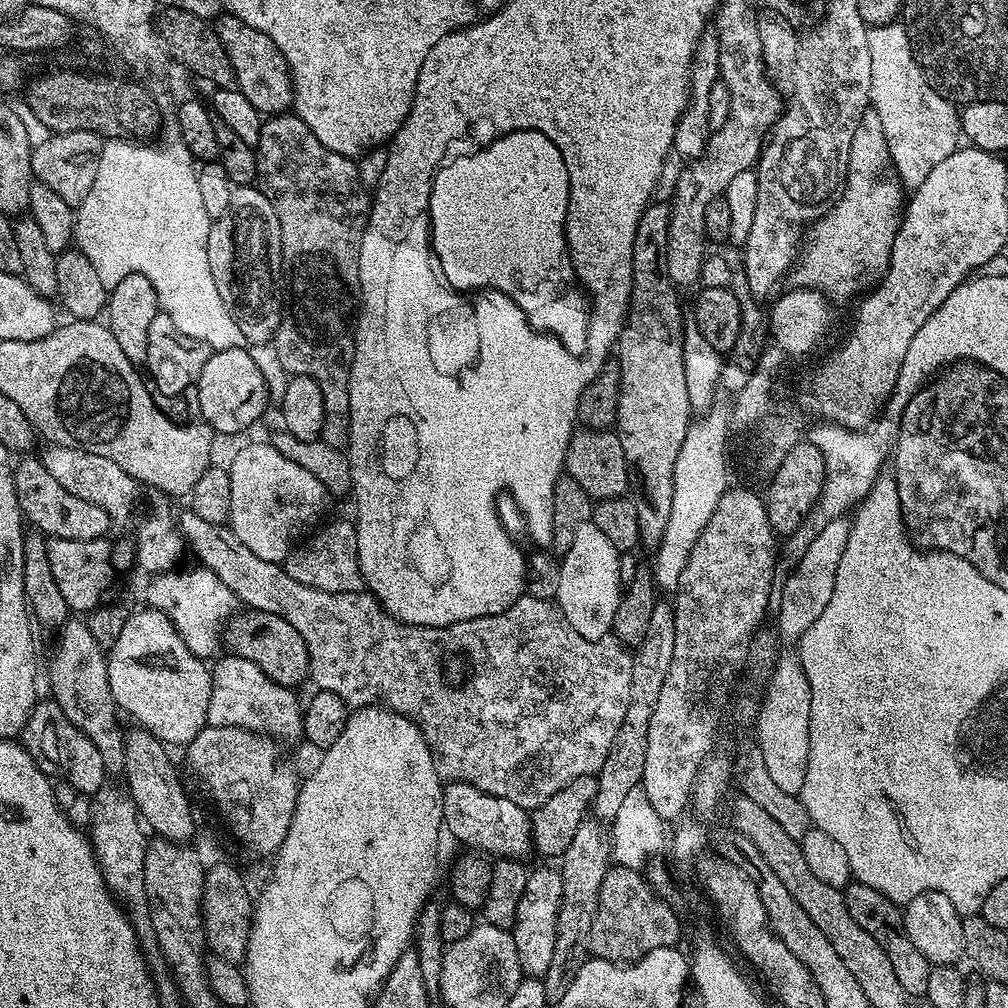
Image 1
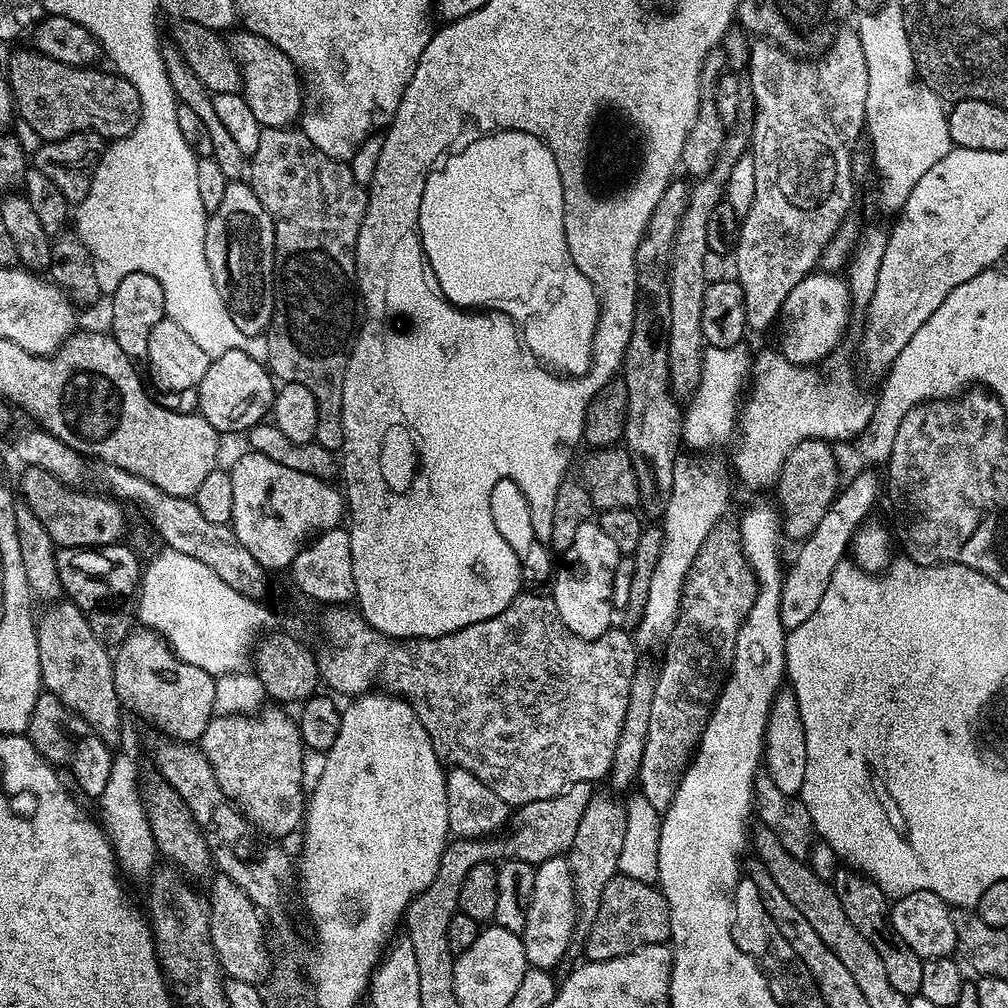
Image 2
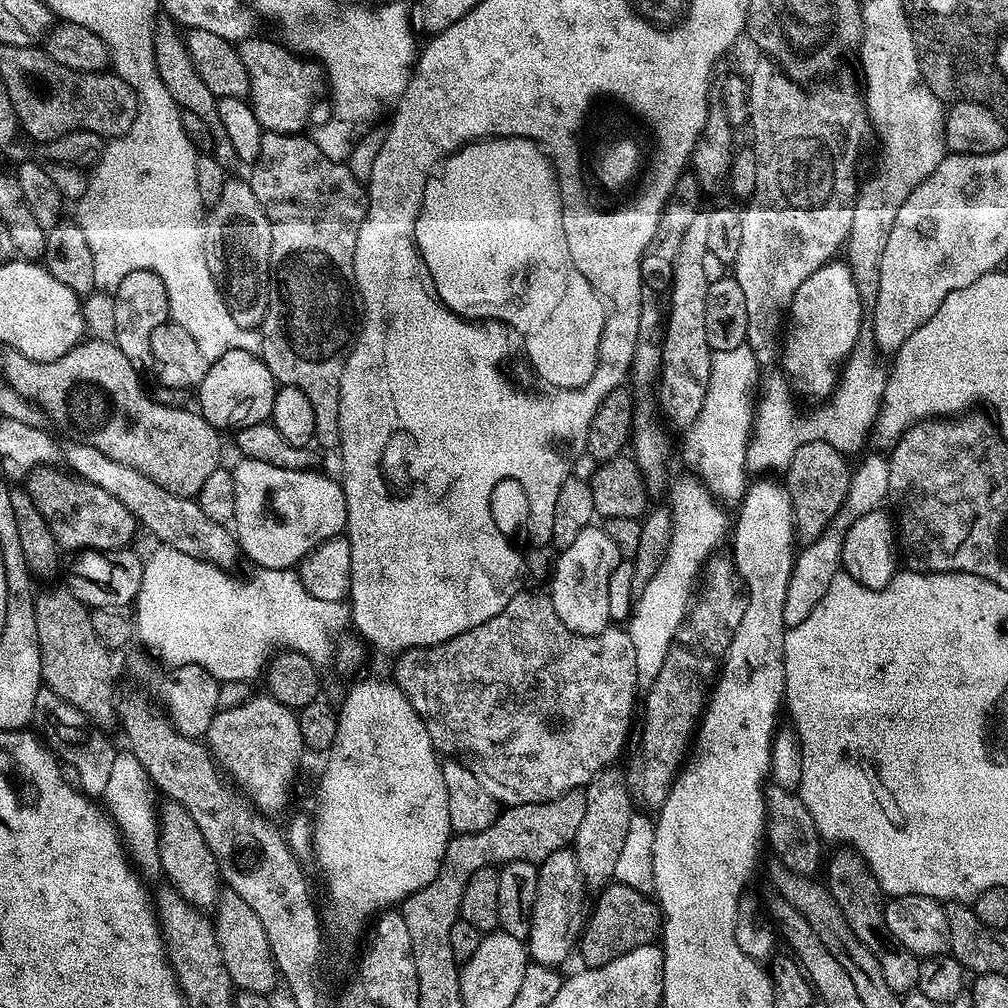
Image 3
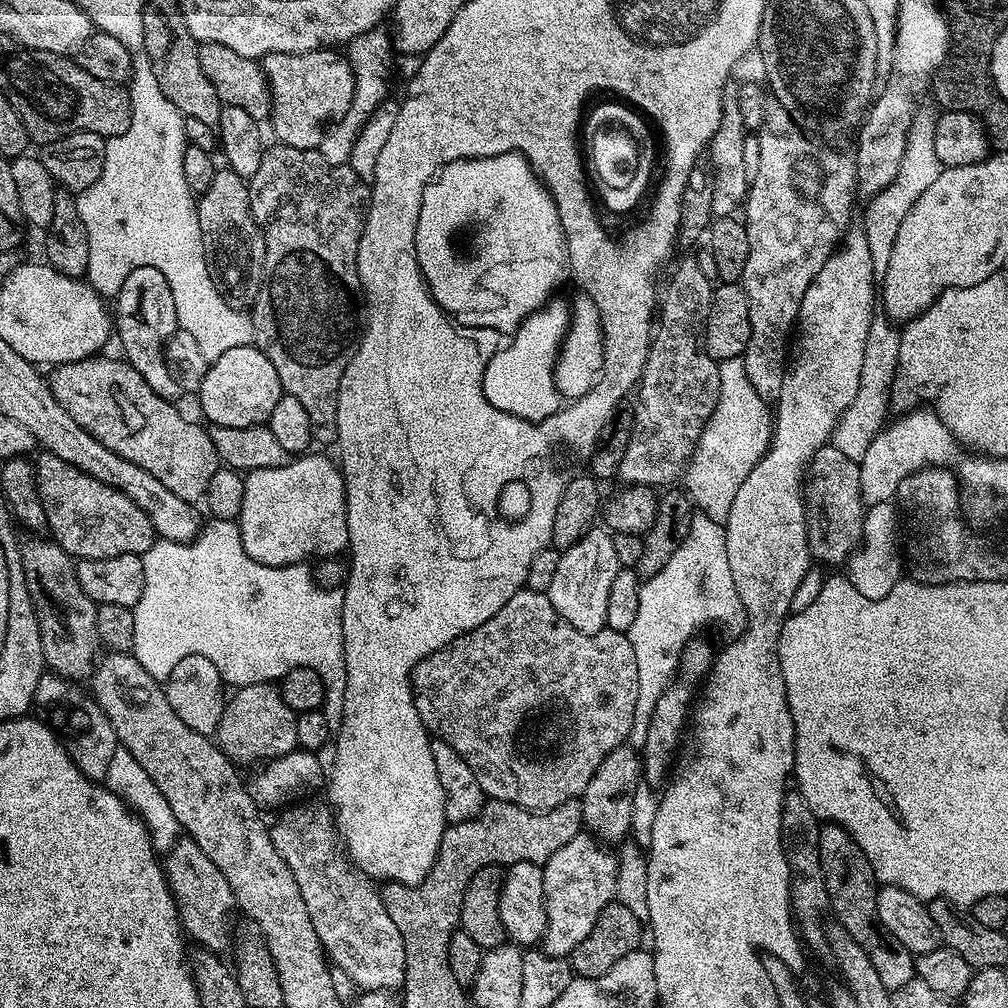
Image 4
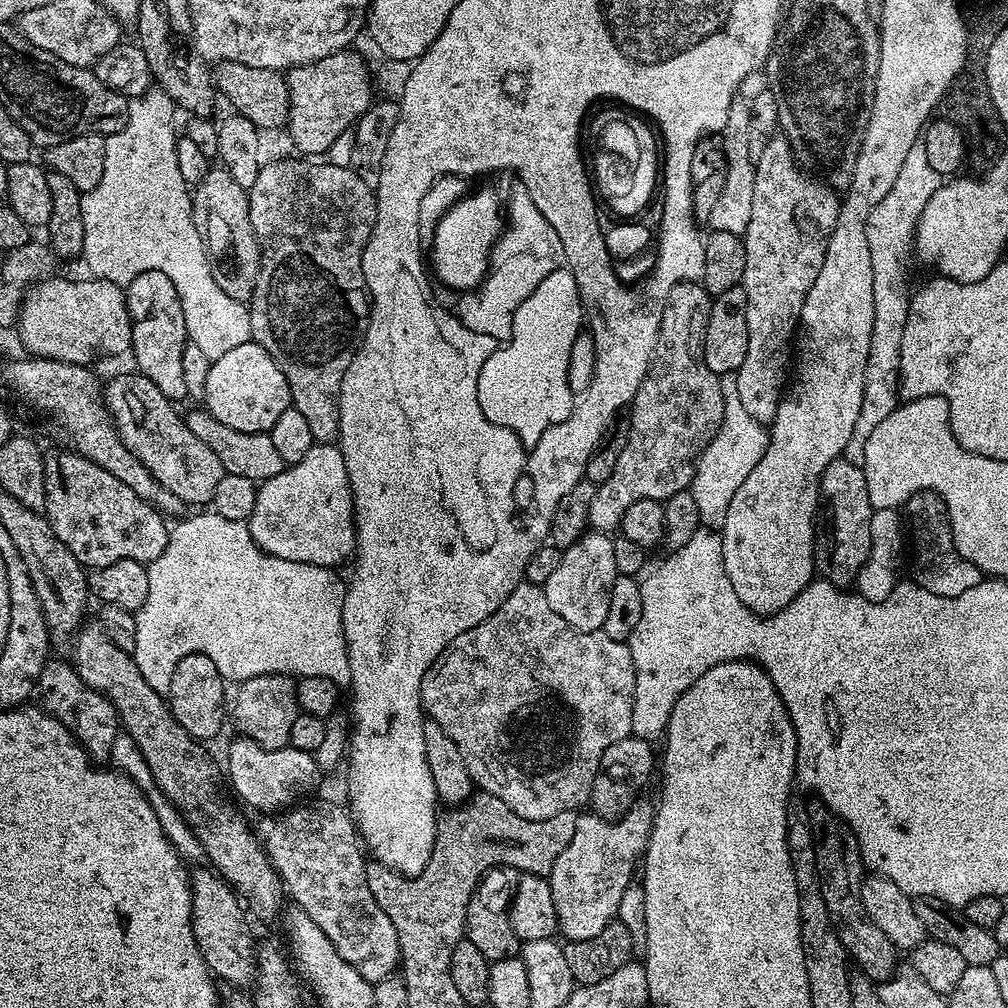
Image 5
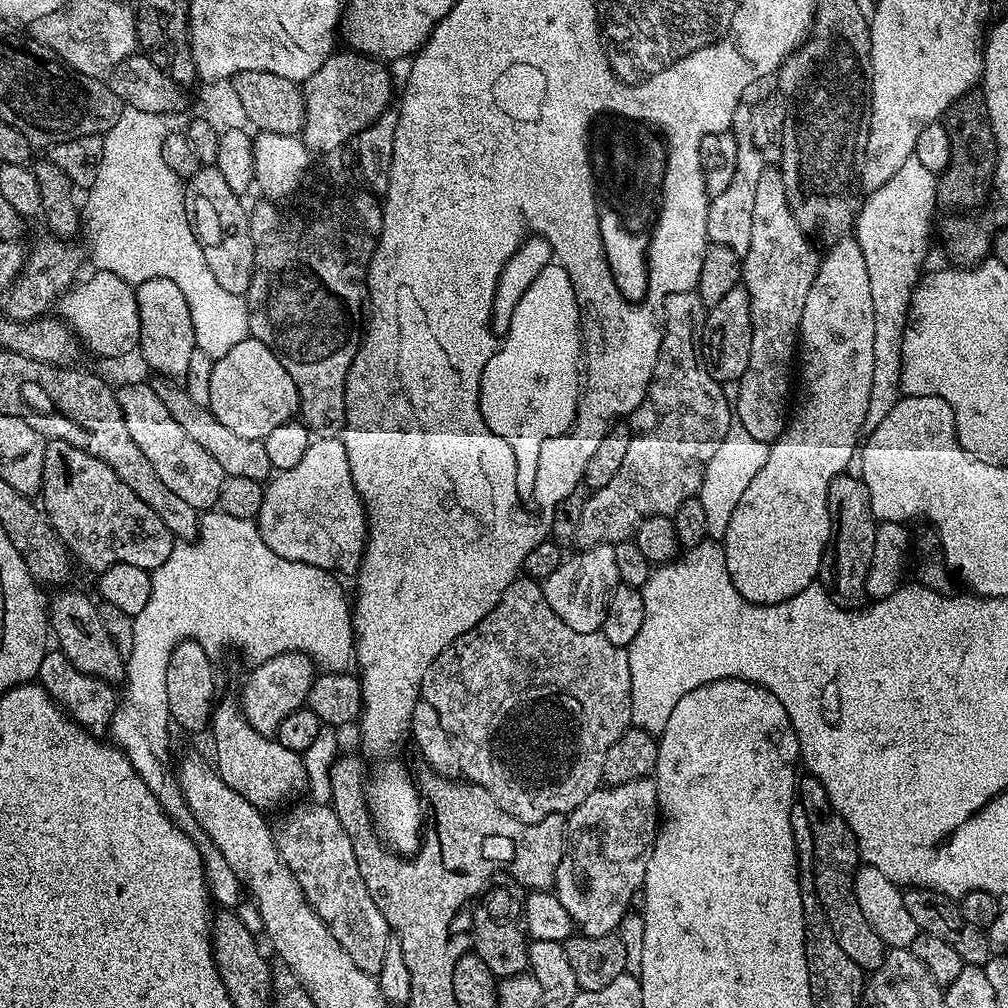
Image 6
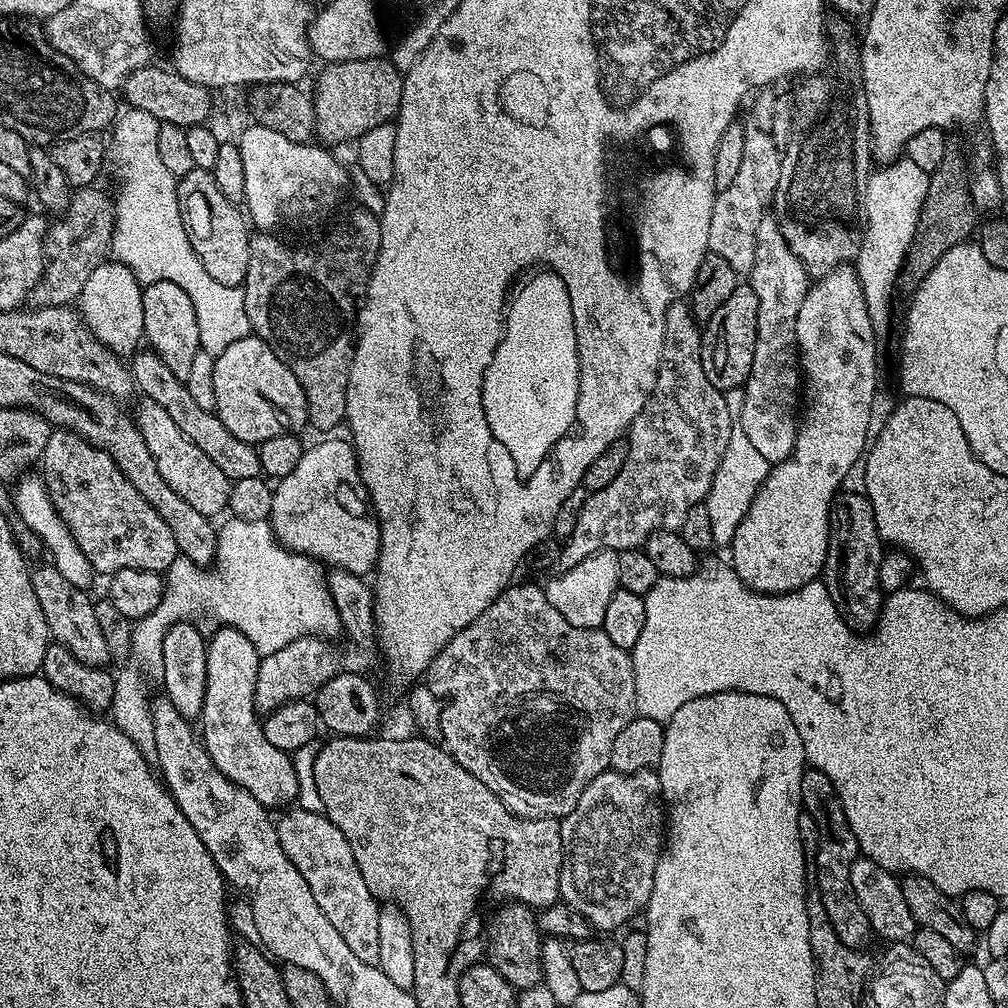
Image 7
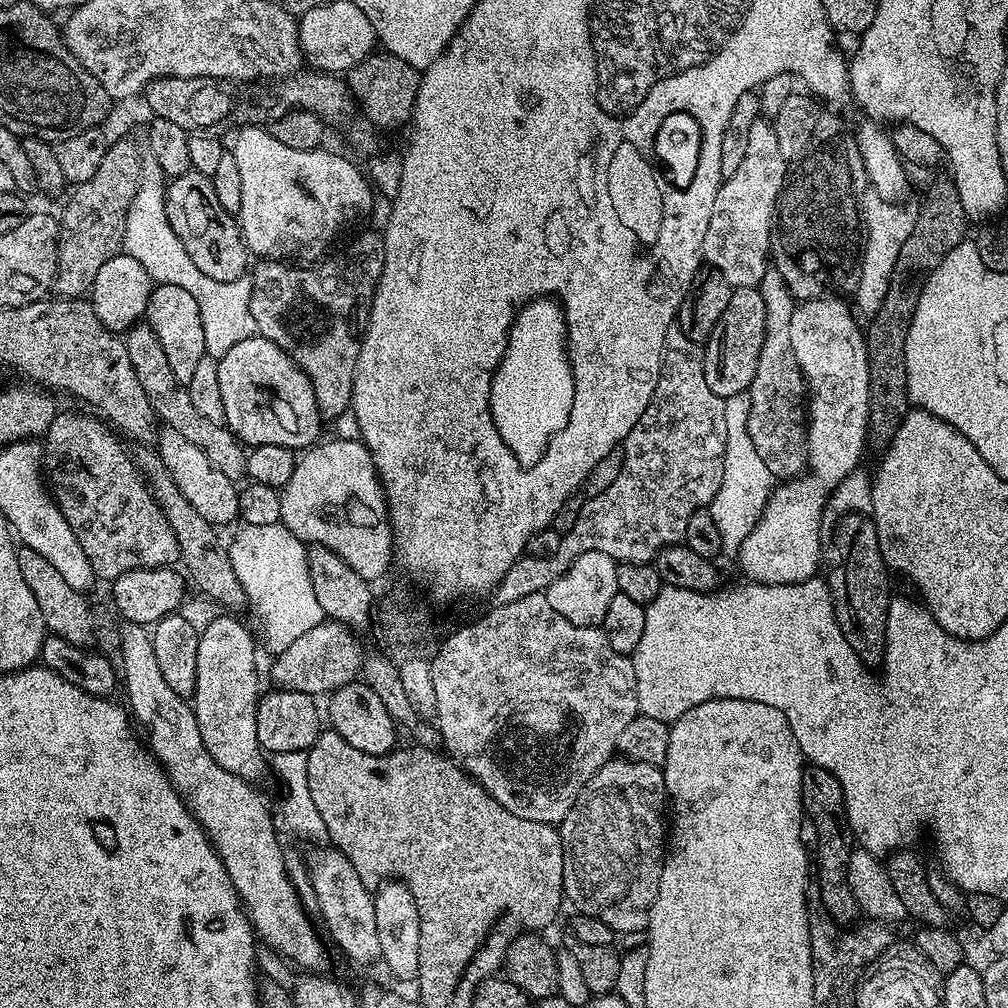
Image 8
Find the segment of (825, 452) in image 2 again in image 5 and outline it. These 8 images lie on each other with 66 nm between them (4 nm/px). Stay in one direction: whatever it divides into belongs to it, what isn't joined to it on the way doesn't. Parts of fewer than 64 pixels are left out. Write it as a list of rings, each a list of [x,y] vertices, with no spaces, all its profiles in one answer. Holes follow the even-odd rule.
[[[843,458],[832,460],[820,479],[822,531],[816,542],[816,572],[837,586],[855,581],[871,554],[870,522],[874,511],[863,467]]]

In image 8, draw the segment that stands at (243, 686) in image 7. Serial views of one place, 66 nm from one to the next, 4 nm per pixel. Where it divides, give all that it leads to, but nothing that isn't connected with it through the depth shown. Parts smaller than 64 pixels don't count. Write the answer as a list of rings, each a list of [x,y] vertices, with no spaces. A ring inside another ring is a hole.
[[[220,615],[224,616],[216,616],[200,628],[192,711],[196,714],[202,742],[206,750],[210,750],[210,758],[214,758],[222,770],[257,782],[263,778],[264,771],[269,771],[270,764],[258,742],[256,725],[256,703],[262,695],[260,672],[256,669],[256,644],[247,626],[232,617],[235,615]]]

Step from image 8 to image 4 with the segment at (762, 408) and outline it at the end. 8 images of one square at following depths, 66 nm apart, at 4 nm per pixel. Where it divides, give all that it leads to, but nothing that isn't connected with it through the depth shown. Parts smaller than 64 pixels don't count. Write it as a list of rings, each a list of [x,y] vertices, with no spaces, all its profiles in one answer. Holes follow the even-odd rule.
[[[782,107],[767,109],[764,123],[758,129],[758,170],[751,173],[748,199],[742,212],[750,242],[750,254],[742,277],[742,287],[750,302],[750,342],[742,359],[750,386],[765,402],[775,401],[780,395],[786,371],[784,339],[793,335],[794,325],[800,318],[802,298],[818,270],[822,270],[837,251],[850,227],[852,203],[858,200],[855,159],[849,153],[847,156],[844,152],[812,148],[810,141],[800,137],[800,128],[795,122],[793,113]]]

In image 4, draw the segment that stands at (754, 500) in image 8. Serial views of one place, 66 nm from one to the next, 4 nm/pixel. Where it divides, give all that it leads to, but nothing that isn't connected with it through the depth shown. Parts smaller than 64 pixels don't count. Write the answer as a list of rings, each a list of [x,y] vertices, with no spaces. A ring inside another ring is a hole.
[[[743,359],[721,360],[719,366],[720,393],[716,409],[714,414],[710,414],[692,451],[682,484],[699,515],[724,525],[730,514],[730,506],[734,503],[734,494],[738,494],[738,486],[746,482],[750,470],[758,466],[768,451],[772,442],[774,416],[769,405],[750,386]]]

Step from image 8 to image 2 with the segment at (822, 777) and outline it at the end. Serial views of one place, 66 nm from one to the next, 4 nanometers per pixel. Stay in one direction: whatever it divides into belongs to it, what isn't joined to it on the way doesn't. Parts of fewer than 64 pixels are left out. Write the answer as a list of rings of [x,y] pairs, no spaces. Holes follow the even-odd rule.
[[[844,866],[837,871],[831,881],[832,889],[838,894],[838,902],[842,902],[842,910],[846,910],[846,918],[850,918],[854,930],[878,950],[878,958],[886,965],[886,975],[890,977],[890,986],[898,990],[903,996],[913,997],[917,995],[922,986],[922,966],[924,961],[906,942],[902,942],[900,935],[894,930],[890,919],[890,900],[884,895],[879,886],[868,876],[859,870]]]

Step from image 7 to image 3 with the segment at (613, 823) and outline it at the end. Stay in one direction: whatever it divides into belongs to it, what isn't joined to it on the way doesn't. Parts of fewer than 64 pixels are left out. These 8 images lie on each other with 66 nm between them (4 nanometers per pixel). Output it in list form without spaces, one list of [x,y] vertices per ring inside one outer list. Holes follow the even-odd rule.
[[[571,847],[558,850],[550,854],[550,858],[539,861],[538,864],[538,890],[536,891],[536,901],[532,907],[532,926],[526,941],[528,955],[537,964],[560,966],[568,955],[573,955],[574,949],[580,943],[580,935],[584,932],[584,925],[588,923],[590,911],[590,896],[586,889],[584,873],[578,866],[578,858]]]

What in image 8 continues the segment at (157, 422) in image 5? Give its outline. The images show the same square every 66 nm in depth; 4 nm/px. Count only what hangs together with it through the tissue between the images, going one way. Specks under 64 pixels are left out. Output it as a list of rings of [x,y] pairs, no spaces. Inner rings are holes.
[[[164,426],[158,432],[158,451],[166,470],[170,470],[170,478],[174,478],[186,502],[190,502],[190,506],[194,506],[194,510],[198,510],[198,514],[202,514],[206,522],[223,526],[239,517],[240,494],[237,481],[226,478],[226,474],[215,468],[210,458],[206,458],[206,454],[202,454],[202,450],[194,446],[194,442],[186,442],[186,438],[178,434],[178,430]]]

